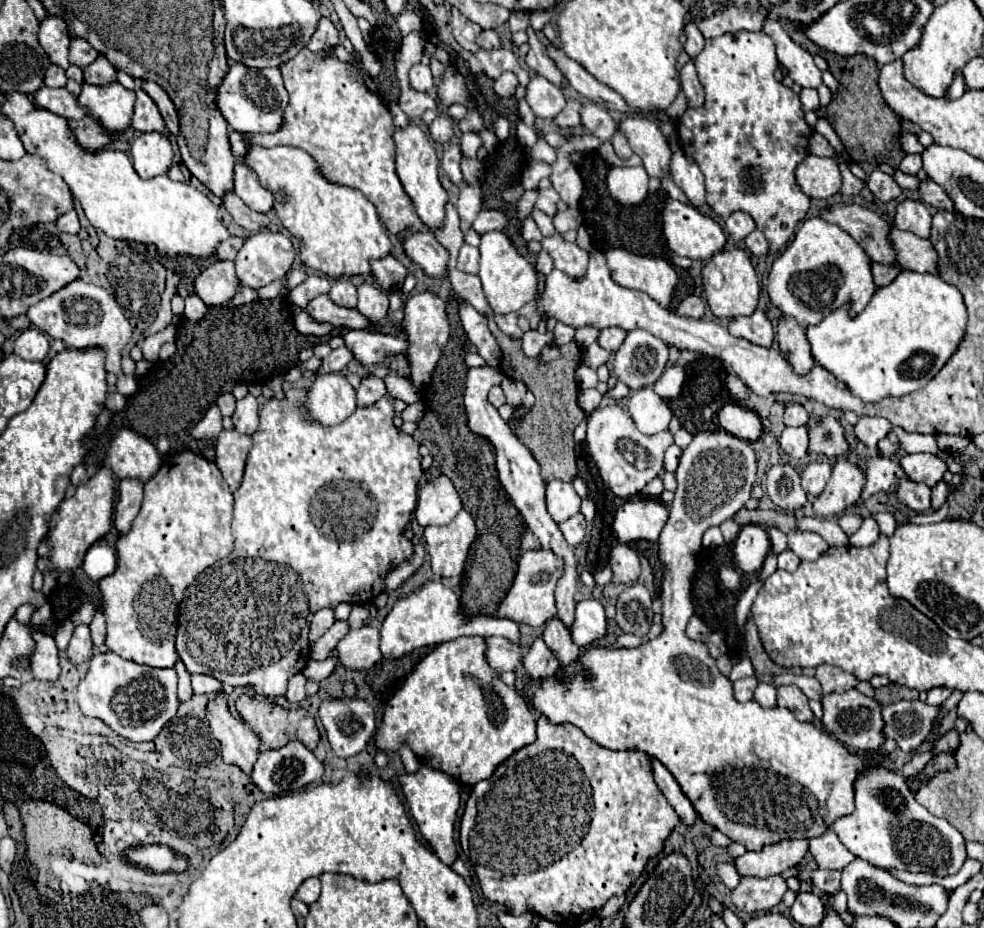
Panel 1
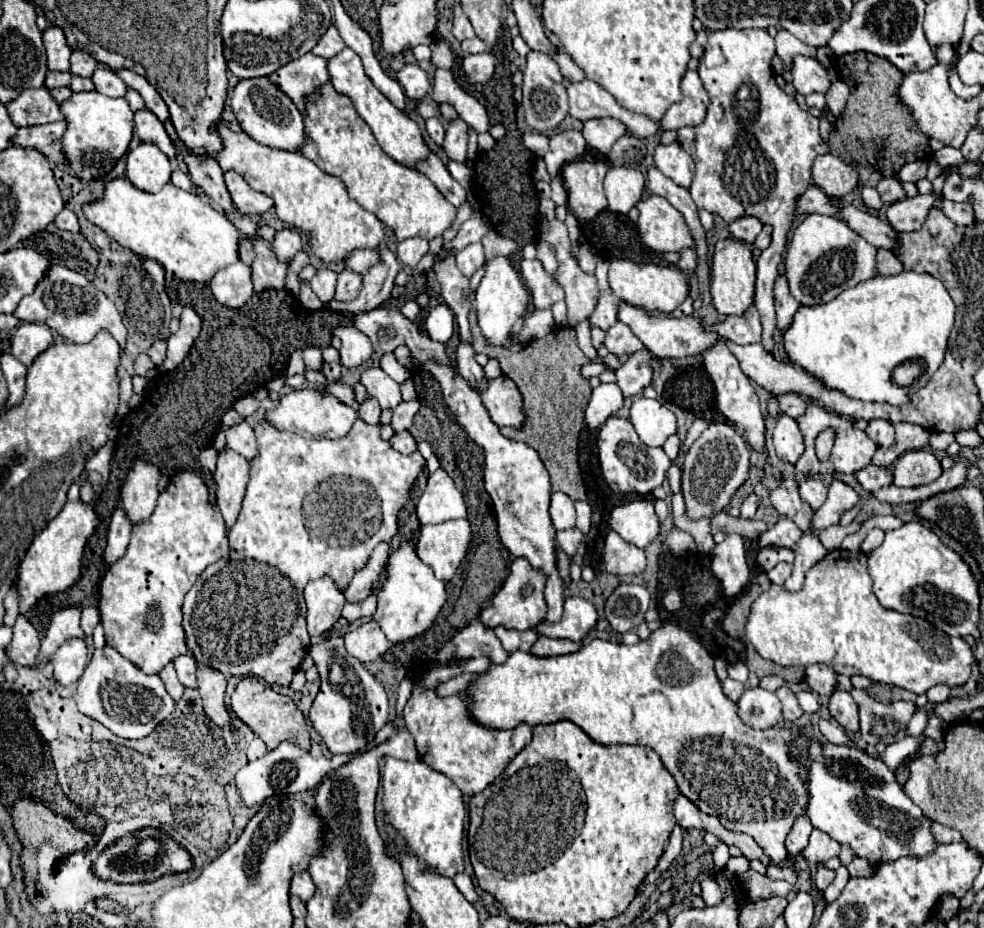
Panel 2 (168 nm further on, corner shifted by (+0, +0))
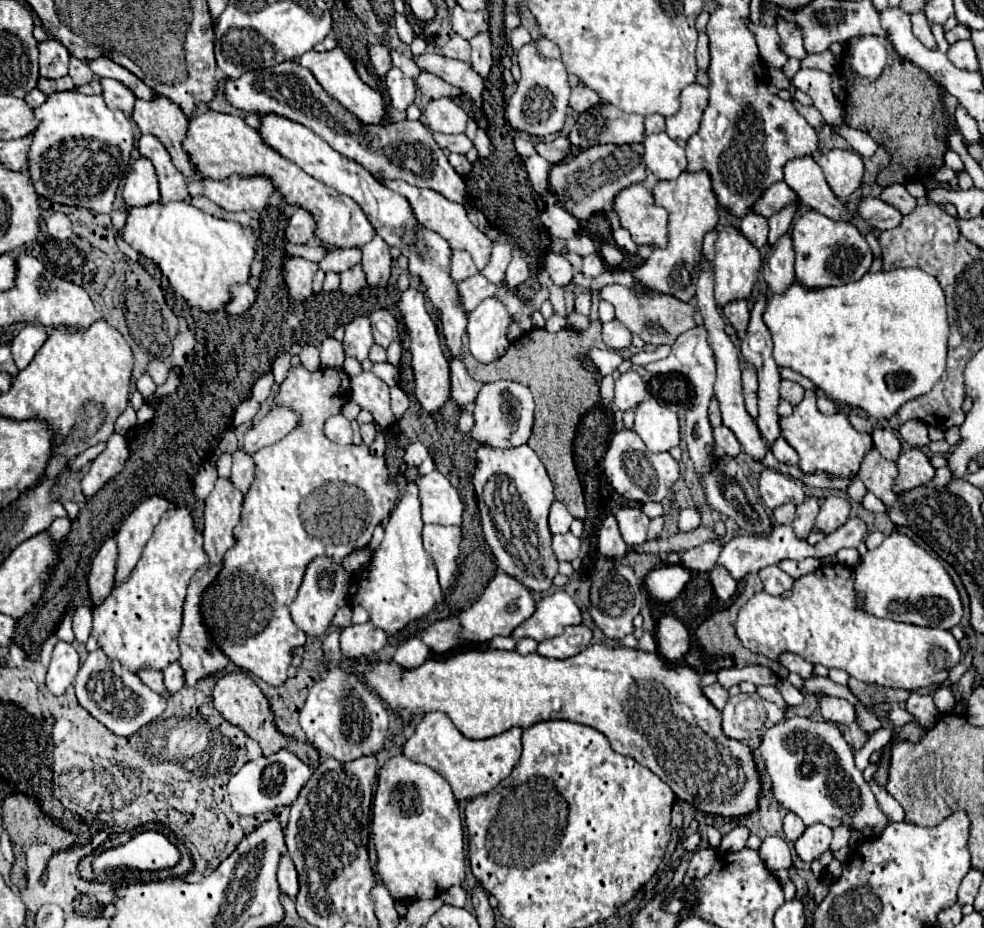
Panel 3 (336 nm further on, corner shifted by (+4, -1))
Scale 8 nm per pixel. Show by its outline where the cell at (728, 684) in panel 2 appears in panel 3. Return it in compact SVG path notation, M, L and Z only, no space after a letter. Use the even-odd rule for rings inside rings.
M713 683L713 685L709 685L709 687L703 687L703 693L705 693L705 697L707 697L717 709L723 709L725 703L727 703L727 699L729 699L729 691L727 691L725 687L721 687L719 683Z

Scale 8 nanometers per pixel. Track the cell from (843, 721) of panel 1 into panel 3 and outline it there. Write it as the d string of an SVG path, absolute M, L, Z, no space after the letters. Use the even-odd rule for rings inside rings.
M823 695L819 701L819 709L825 721L833 721L833 723L853 723L855 721L855 709L849 701L839 699L839 697L827 697Z

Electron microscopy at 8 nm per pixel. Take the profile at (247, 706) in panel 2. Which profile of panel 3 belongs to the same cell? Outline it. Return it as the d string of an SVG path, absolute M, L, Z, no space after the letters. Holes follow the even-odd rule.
M235 671L235 673L227 673L227 675L221 675L217 681L215 681L215 689L213 689L213 701L215 701L215 707L217 711L233 725L241 727L249 737L253 737L261 749L263 749L263 755L269 757L273 753L277 753L279 749L287 749L291 753L295 753L303 763L311 765L311 767L317 767L317 761L319 761L319 753L313 745L307 745L307 743L301 743L289 735L283 735L277 725L275 725L275 719L273 719L273 709L267 701L267 697L263 695L263 691L257 687L257 683L245 673L245 671Z

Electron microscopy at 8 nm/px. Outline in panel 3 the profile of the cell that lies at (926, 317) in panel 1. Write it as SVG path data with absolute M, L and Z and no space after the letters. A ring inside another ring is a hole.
M923 269L867 273L861 281L815 291L795 281L783 295L769 297L763 321L773 335L773 359L779 367L801 373L833 401L857 405L877 419L889 419L903 403L929 393L945 371L949 337L945 295L939 281ZM901 375L909 381L897 381Z

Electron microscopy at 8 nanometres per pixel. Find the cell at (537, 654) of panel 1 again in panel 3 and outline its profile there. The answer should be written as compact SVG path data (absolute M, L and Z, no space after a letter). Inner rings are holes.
M587 625L567 627L563 635L541 641L537 647L537 653L551 659L567 659L581 653L589 645L591 637L593 637L593 631Z

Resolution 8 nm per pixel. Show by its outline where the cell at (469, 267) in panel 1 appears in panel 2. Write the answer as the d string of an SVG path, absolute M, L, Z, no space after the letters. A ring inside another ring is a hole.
M469 244L469 246L463 248L461 252L457 252L455 262L457 262L459 272L461 272L463 276L471 278L471 274L485 262L483 246L481 246L481 244Z

